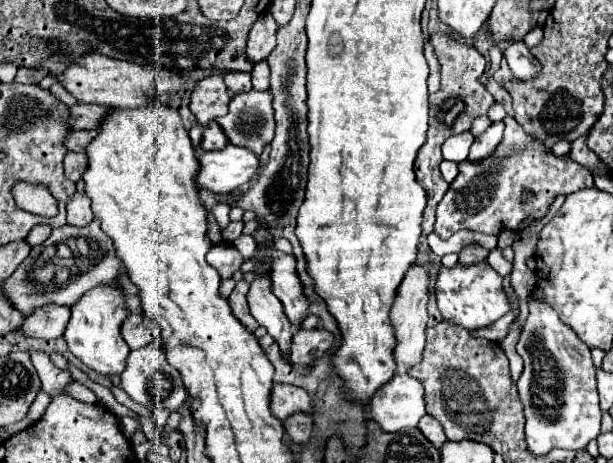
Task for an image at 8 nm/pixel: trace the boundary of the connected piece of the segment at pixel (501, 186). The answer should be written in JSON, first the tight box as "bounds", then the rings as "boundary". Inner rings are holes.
{"bounds":[434,116,594,238],"boundary":[[[510,116],[504,118],[504,124],[504,140],[496,146],[494,154],[480,162],[460,162],[462,172],[450,184],[448,192],[436,208],[434,232],[440,238],[450,238],[456,230],[460,230],[460,226],[494,236],[498,236],[502,230],[516,230],[528,216],[546,216],[558,194],[566,196],[594,186],[592,174],[584,166],[570,160],[570,156],[554,156],[542,146],[542,142],[526,134],[522,126]],[[522,190],[534,192],[534,198],[526,204],[520,202]]]}

